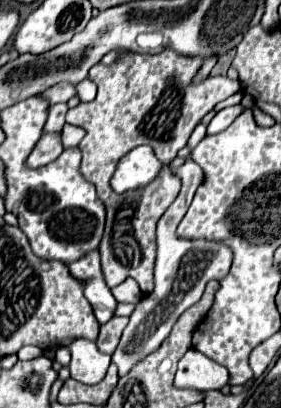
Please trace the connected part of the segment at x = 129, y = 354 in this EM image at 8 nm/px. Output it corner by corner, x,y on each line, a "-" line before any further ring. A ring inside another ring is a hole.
187,159
187,163
177,169
177,175
183,183
181,191
179,191
177,199
173,201
173,205
163,213
163,217
159,219
159,225
156,227
157,253
154,265
153,293
147,295
147,297
142,296
129,317
129,322
121,335
119,345
113,353
113,363
117,367
133,367
139,359
143,359
145,355
155,351
165,341
165,335
169,335
171,327
175,325
179,315
185,311
185,307
191,307
193,303
197,303
201,299
203,291
205,291
205,285
211,279
217,279
217,281
223,279
229,273
229,267
231,267
231,249
225,243
207,241
207,239
191,241
191,239
181,239
177,235
175,229
177,229
181,217
187,213
197,187
201,185
203,171
195,161
-
147,319
149,319
149,323
145,323
145,335
150,335
147,342
143,340
141,346
128,347
129,343
136,338
140,326

